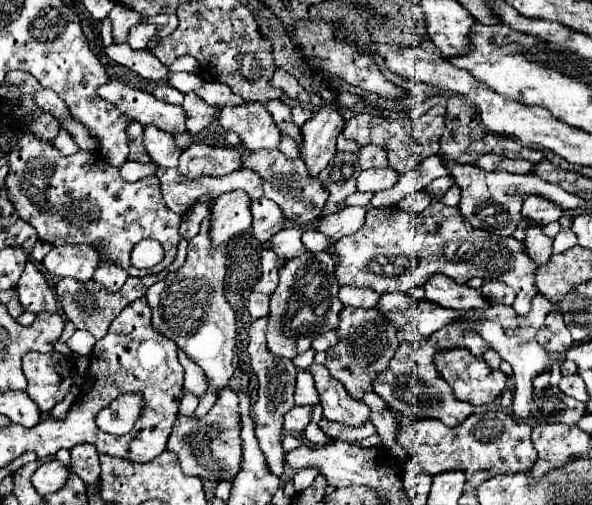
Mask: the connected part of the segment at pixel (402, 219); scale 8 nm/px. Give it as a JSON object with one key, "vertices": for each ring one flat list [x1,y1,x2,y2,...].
{"vertices":[[431,202,427,210,421,214,409,214,401,208,373,208,365,216,365,224,359,232,345,236,335,244,335,252,339,254,341,262,337,266,337,282,341,286,359,286,359,288,373,288,379,294,385,292,409,292,413,286,423,286,433,274,445,274,457,284,467,284,473,276,483,280,501,280,517,292,515,312,527,314,531,310,531,300,537,296,535,290,535,270,537,264,527,258,523,252,523,244,519,240,495,236,483,230,475,230,463,220,459,208,449,208,441,202]]}

